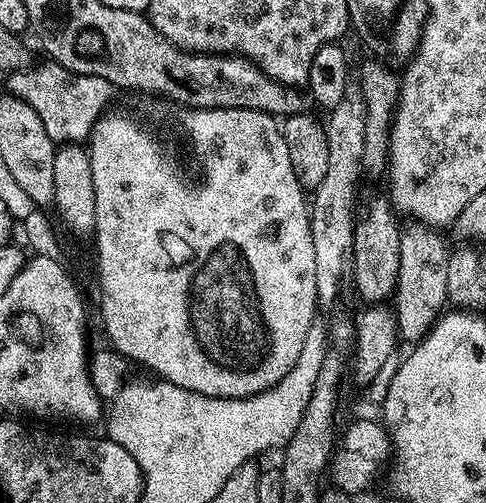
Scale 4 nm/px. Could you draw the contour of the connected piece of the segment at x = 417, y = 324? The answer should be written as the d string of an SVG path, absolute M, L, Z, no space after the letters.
M412 223L409 226L409 229L405 228L400 235L394 312L399 340L415 343L432 330L438 311L448 305L446 267L450 245L444 242L444 237L440 234L443 232L439 228L423 223Z

